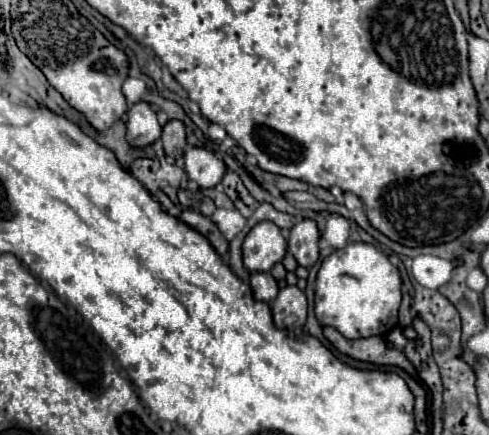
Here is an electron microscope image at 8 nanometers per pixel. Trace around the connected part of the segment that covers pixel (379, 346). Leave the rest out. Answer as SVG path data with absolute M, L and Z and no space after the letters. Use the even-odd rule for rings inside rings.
M324 327L324 337L344 355L360 359L360 361L368 361L368 363L376 363L376 365L394 365L404 369L410 377L416 377L416 371L412 367L412 363L404 357L404 353L400 349L388 347L384 337L366 337L366 339L346 339L342 337L336 329L332 327Z

